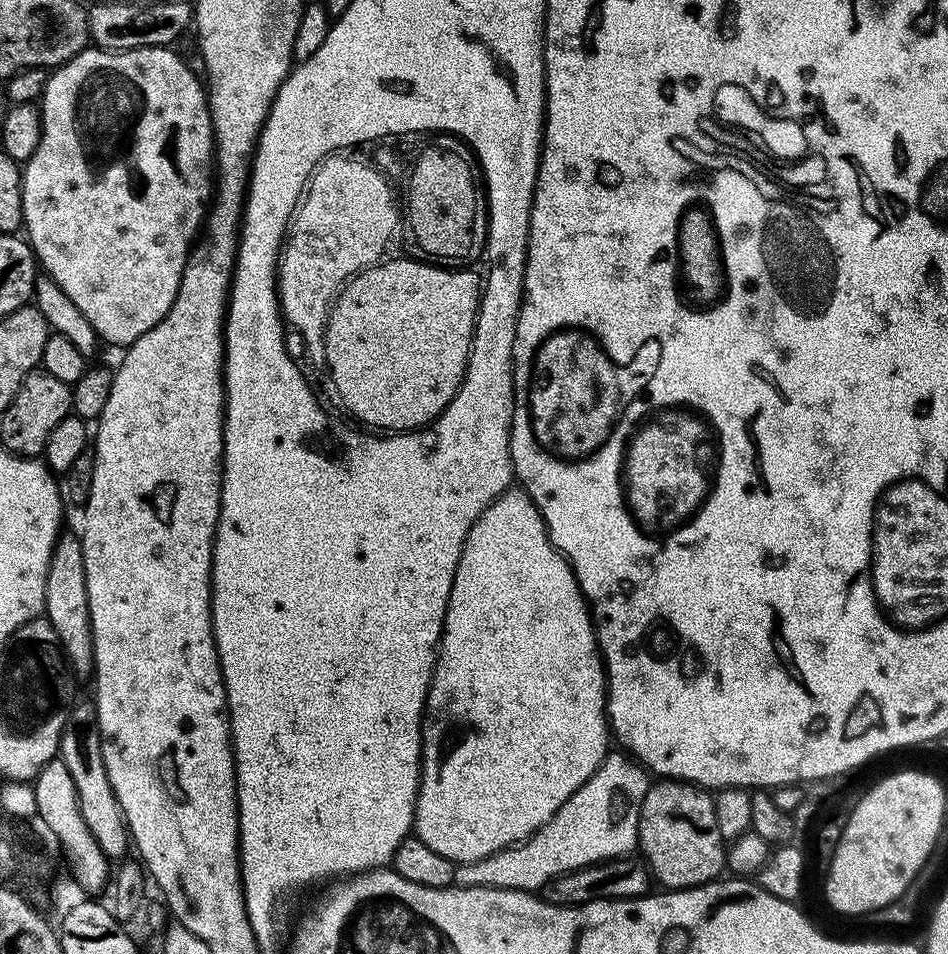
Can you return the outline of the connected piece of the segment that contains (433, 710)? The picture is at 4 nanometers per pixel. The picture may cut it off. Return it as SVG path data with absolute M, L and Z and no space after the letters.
M513 486L504 492L493 502L487 510L480 515L478 522L470 526L470 534L466 534L466 542L462 546L462 554L458 558L458 570L454 570L454 586L450 590L450 598L446 606L446 618L444 619L444 632L440 636L440 647L436 653L436 668L432 671L432 684L428 688L428 701L424 703L424 720L420 723L420 793L416 796L416 819L414 821L415 839L426 842L430 850L442 854L442 858L451 860L453 864L473 864L482 858L492 856L504 848L510 848L513 844L520 844L529 840L585 782L598 770L598 766L609 755L608 740L610 744L610 725L608 722L608 685L604 675L604 661L600 654L600 645L596 642L596 625L592 622L592 613L588 601L584 599L582 590L576 581L576 575L566 559L554 545L548 536L548 527L544 525L542 514L538 506L528 496L528 493L519 486Z

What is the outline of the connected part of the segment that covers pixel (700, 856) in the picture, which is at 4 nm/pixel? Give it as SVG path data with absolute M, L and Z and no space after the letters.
M657 779L640 807L636 838L639 855L647 864L651 879L655 883L657 880L661 889L697 888L711 884L725 871L726 841L718 834L714 796L699 784Z

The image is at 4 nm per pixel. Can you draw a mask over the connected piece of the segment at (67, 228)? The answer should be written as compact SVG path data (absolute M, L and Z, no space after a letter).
M89 46L70 58L70 62L61 64L49 75L44 94L38 101L42 118L38 150L34 150L22 168L22 228L26 239L36 254L39 267L55 284L62 286L62 291L68 295L70 302L74 302L74 306L78 306L78 310L82 310L86 322L94 326L97 337L103 343L105 340L108 344L127 346L166 318L170 306L174 306L174 298L182 282L182 270L197 239L196 231L199 228L201 231L214 200L214 137L206 88L201 77L199 80L188 69L187 62L172 51L176 50L171 47L132 48L129 52L110 52L106 48Z

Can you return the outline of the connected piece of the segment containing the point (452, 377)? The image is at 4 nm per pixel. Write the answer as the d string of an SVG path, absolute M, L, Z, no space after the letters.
M420 258L414 260L392 260L377 262L372 265L368 276L360 276L348 292L344 292L344 300L336 304L335 312L332 313L330 326L326 326L324 333L327 335L328 360L331 360L333 375L336 380L336 390L340 393L340 404L343 409L354 412L364 419L374 422L374 424L384 424L384 426L412 426L420 424L420 421L428 420L443 407L444 401L451 396L453 389L456 388L457 380L460 380L461 369L464 366L464 352L467 352L468 336L471 331L472 312L480 308L480 293L482 291L482 280L478 275L475 276L472 270L457 270L452 266L439 268L436 262L425 262Z

